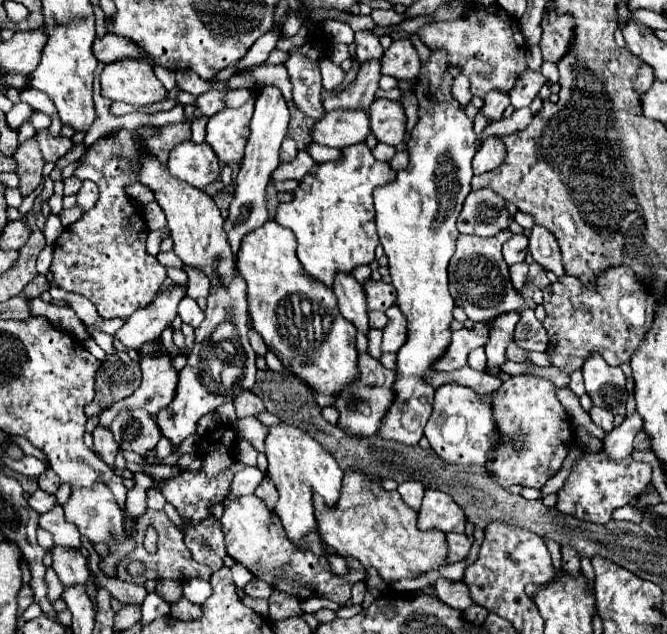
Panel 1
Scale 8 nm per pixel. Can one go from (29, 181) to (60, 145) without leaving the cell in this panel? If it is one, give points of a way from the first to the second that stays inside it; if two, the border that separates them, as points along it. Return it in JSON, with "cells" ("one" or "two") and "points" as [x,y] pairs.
{"cells":"two","points":[[36,136],[38,137],[41,153],[43,154],[43,157],[45,158],[46,162]]}

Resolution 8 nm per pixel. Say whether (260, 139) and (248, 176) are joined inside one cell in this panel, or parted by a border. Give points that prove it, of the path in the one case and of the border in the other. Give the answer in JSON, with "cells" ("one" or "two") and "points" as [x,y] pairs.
{"cells":"one","points":[[249,175]]}

